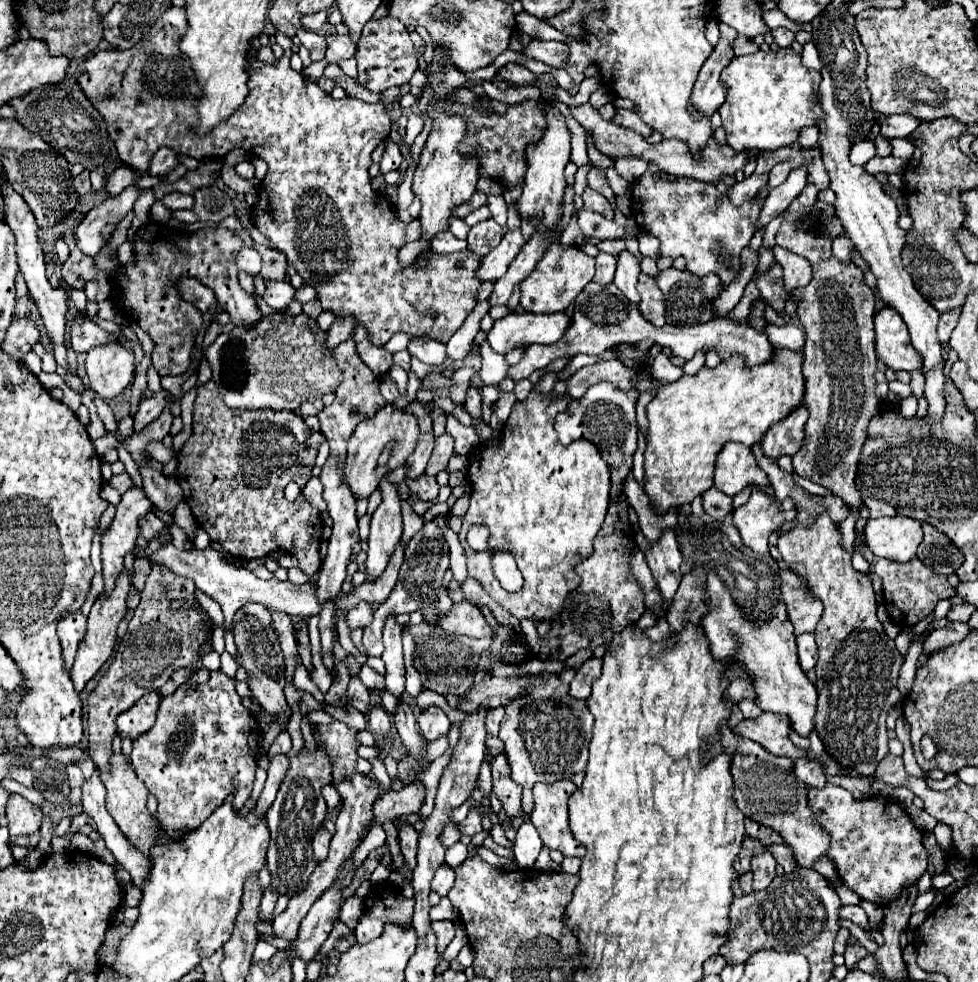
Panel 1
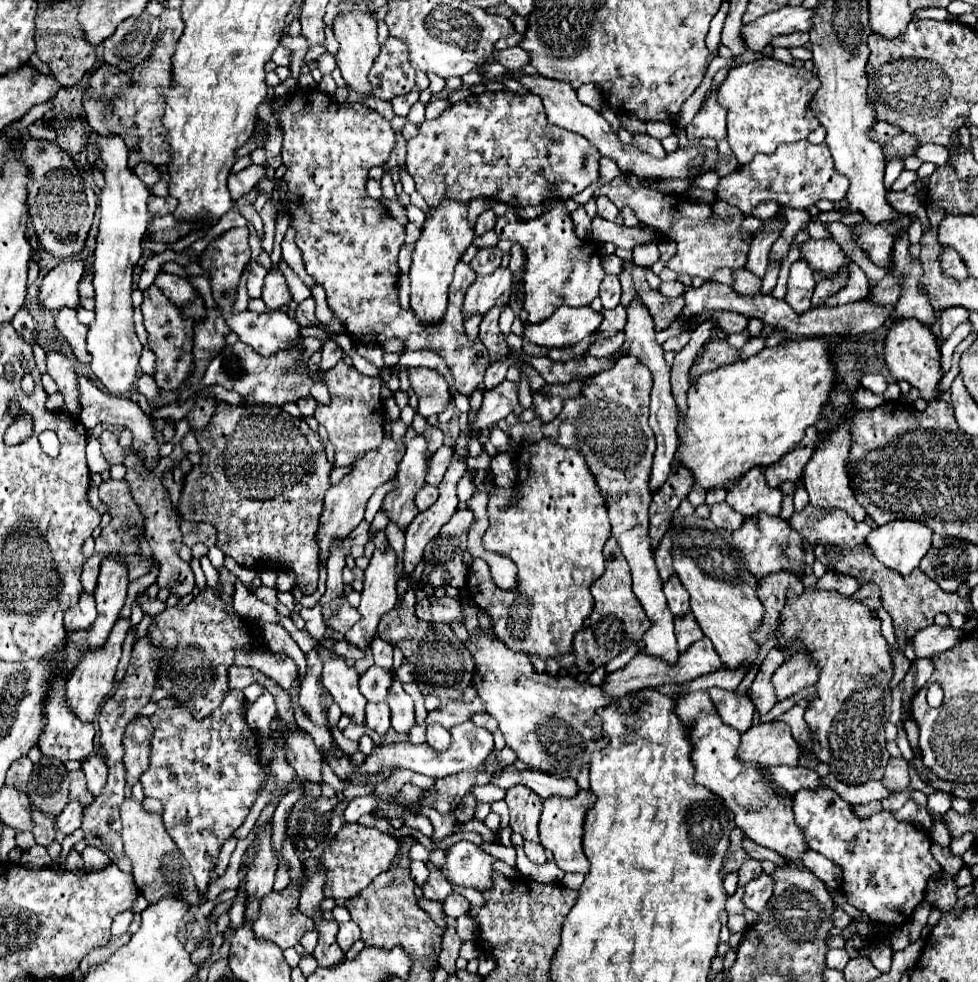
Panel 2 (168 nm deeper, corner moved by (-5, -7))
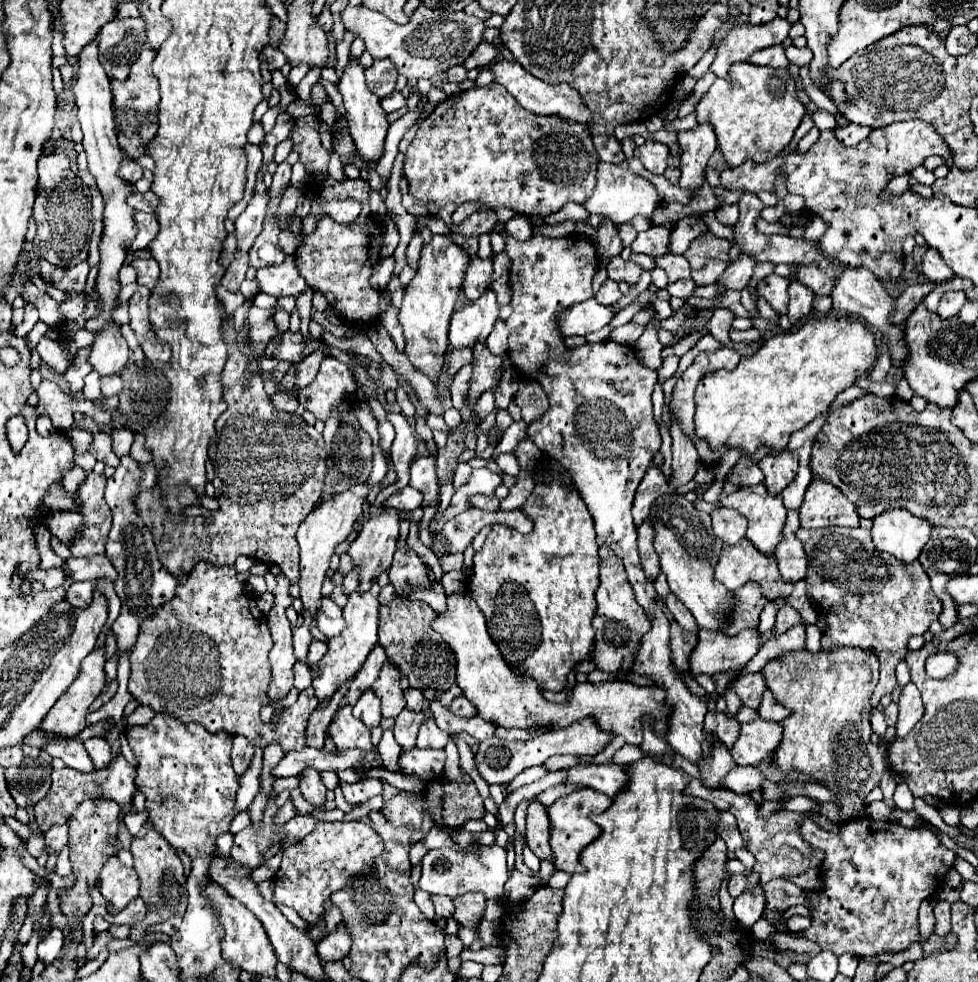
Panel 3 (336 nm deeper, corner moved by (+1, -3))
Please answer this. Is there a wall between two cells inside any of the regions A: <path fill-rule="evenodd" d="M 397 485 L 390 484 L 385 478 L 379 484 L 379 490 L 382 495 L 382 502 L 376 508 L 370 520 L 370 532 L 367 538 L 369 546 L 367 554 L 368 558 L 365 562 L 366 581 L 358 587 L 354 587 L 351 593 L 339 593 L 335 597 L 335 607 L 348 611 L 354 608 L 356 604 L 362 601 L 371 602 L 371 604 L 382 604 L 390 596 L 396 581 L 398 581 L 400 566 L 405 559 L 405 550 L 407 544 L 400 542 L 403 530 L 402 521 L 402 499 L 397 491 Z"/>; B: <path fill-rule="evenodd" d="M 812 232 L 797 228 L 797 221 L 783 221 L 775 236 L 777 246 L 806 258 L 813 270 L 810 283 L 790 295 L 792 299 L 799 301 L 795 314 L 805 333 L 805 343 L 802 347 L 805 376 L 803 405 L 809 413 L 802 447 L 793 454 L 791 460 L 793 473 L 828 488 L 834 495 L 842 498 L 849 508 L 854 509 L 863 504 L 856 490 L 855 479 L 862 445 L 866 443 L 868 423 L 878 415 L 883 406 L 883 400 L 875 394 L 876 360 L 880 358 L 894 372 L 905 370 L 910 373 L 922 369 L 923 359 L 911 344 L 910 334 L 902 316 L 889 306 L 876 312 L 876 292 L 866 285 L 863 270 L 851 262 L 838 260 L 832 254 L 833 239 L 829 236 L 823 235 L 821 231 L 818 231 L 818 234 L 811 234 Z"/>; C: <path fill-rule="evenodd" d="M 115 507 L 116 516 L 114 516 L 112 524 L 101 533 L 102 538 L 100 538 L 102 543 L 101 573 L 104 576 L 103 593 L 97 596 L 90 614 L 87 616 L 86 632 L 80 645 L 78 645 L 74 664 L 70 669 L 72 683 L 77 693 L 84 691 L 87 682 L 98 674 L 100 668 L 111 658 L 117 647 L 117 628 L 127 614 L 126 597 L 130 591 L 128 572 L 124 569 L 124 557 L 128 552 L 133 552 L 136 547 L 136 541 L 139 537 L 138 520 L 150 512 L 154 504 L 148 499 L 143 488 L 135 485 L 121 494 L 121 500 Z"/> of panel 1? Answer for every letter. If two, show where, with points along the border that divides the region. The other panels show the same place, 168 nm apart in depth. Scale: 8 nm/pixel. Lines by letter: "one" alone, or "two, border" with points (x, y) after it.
A: two, border (400, 542), (390, 556), (384, 571), (375, 579), (366, 581)
B: two, border (876, 312), (873, 315), (872, 323), (874, 326), (874, 348), (877, 357)
C: two, border (123, 568), (115, 580), (111, 591), (109, 593), (102, 593)

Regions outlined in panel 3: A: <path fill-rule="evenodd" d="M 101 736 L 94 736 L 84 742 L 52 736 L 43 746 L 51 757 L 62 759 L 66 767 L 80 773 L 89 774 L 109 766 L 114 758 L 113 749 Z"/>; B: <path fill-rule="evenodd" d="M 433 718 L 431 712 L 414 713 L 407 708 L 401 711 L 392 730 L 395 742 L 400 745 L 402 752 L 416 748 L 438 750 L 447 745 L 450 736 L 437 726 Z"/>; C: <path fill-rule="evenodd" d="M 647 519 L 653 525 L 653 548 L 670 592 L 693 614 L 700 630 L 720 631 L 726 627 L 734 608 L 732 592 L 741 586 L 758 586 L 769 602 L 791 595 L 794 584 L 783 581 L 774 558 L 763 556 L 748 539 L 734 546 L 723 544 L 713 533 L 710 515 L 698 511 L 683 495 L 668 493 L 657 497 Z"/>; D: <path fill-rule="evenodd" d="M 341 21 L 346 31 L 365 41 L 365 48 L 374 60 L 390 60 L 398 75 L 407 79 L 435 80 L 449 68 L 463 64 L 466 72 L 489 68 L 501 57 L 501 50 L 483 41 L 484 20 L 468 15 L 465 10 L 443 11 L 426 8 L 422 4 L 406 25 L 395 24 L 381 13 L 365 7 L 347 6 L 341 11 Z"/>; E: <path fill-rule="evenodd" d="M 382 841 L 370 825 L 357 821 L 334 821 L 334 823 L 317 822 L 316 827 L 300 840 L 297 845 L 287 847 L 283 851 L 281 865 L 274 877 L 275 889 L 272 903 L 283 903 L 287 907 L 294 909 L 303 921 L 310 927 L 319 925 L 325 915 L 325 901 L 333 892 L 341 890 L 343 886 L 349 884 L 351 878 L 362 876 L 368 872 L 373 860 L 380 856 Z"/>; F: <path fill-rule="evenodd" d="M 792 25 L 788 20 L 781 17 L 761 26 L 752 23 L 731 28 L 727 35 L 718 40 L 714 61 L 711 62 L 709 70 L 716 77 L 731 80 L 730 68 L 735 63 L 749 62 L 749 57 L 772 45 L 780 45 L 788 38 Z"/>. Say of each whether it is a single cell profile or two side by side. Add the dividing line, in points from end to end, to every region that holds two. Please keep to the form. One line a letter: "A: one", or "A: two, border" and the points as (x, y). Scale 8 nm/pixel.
A: two, border (83, 742), (82, 745), (96, 769)
B: two, border (431, 716), (425, 718), (420, 723), (415, 737), (416, 747)
C: two, border (725, 545), (720, 551), (713, 576), (728, 590), (732, 591)
D: two, border (482, 41), (468, 54), (463, 64)
E: one
F: one

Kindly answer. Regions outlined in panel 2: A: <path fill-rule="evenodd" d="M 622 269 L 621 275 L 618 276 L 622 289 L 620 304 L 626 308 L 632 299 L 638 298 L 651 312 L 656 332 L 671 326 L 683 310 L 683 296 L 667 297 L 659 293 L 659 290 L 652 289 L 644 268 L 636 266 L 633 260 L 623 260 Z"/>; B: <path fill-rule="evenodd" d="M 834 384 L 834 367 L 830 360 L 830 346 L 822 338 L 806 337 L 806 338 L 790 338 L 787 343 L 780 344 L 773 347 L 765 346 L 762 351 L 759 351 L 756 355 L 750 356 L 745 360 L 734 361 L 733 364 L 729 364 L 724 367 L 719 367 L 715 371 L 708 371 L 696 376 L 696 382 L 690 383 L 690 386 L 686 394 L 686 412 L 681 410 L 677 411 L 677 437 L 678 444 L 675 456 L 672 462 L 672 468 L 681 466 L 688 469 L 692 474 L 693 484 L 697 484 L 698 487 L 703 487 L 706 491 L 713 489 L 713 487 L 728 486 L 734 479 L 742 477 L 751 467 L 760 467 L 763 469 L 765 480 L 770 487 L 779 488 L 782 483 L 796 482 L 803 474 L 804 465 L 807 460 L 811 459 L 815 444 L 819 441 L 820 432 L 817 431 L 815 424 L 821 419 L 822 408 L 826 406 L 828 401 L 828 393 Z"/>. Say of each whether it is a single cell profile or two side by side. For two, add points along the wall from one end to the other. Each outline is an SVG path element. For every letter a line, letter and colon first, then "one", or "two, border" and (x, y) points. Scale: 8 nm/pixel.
A: two, border (635, 265), (632, 268), (631, 275), (633, 287), (638, 297)
B: two, border (814, 425), (811, 424), (804, 431), (795, 446), (777, 461), (772, 462), (763, 469)

